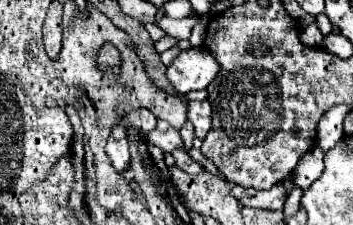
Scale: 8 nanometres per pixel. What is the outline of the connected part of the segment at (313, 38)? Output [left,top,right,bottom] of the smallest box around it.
[300,23,324,47]

